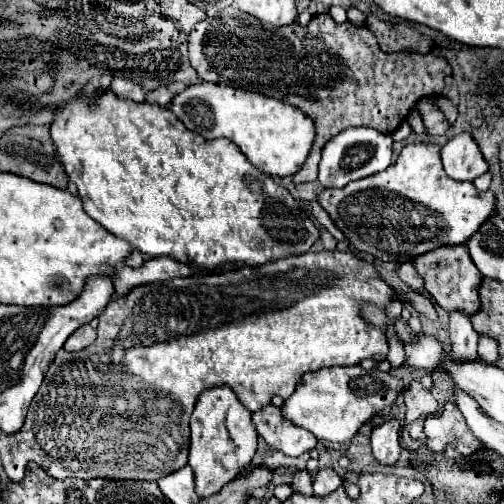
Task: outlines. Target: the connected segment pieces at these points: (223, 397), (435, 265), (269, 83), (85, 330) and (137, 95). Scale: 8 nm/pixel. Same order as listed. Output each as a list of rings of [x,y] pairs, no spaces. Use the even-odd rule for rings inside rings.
[[[226,386],[210,388],[198,398],[190,418],[192,436],[188,466],[194,470],[196,494],[200,498],[218,494],[226,482],[234,480],[246,466],[250,466],[258,442],[258,434],[250,416],[252,414],[246,412],[236,394]]]
[[[464,244],[434,248],[422,256],[416,256],[414,266],[418,274],[424,278],[426,292],[430,292],[430,296],[438,302],[440,308],[444,308],[446,312],[464,312],[464,314],[478,312],[478,288],[482,282],[482,274],[474,266]]]
[[[224,10],[218,18],[206,18],[198,22],[188,38],[190,64],[204,82],[226,84],[232,88],[258,92],[280,102],[286,102],[312,118],[316,126],[316,138],[312,142],[310,154],[300,172],[294,174],[294,184],[314,182],[318,176],[318,162],[324,144],[336,136],[340,130],[350,126],[370,126],[382,134],[392,134],[424,96],[438,96],[444,90],[444,78],[450,72],[450,64],[436,54],[418,54],[418,52],[382,52],[376,36],[366,26],[354,26],[352,22],[336,24],[328,14],[314,16],[308,26],[288,24],[288,26],[270,26],[262,24],[256,18],[240,10]]]
[[[82,326],[82,328],[78,328],[78,332],[74,332],[74,336],[70,336],[70,340],[66,340],[64,350],[80,352],[80,350],[88,348],[94,340],[96,340],[96,330],[92,330],[90,326]]]
[[[114,78],[108,90],[114,96],[118,96],[122,100],[132,100],[132,102],[144,102],[144,96],[146,96],[144,90],[138,84],[134,84],[134,82],[126,80],[126,78]]]

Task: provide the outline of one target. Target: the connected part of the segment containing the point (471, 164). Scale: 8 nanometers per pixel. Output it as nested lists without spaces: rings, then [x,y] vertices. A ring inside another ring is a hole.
[[[456,134],[450,138],[442,150],[442,166],[448,178],[458,182],[474,182],[488,170],[488,164],[482,160],[482,152],[478,152],[474,140],[464,134]]]

